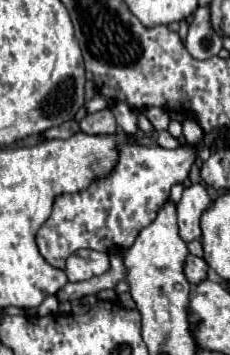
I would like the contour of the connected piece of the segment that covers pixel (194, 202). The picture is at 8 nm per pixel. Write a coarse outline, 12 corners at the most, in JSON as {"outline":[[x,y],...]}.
{"outline":[[191,184],[177,204],[179,234],[201,238],[199,218],[211,198]]}

